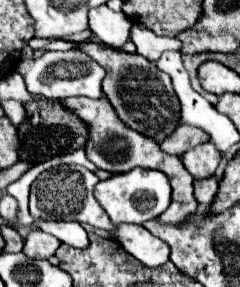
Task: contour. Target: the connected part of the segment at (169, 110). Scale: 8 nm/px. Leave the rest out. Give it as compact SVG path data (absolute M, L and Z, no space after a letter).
M72 42L72 44L78 46L78 50L88 54L92 60L96 60L106 70L106 78L102 82L104 94L110 100L110 104L114 106L118 118L128 128L132 128L144 136L152 136L156 142L164 140L170 132L174 132L174 128L180 124L180 120L178 120L180 102L174 96L168 74L158 70L154 62L146 60L140 54L128 54L128 52L104 46L102 42L84 42L84 44Z

